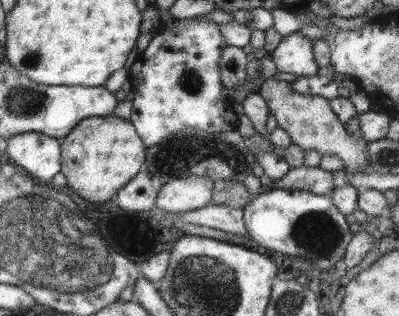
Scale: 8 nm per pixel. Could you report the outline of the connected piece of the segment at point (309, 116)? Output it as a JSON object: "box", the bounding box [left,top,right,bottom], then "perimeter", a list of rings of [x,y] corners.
{"box":[256,77,368,175],"perimeter":[[[273,77],[263,81],[256,91],[266,102],[270,114],[274,115],[277,126],[289,135],[292,144],[304,151],[314,150],[322,155],[336,155],[343,161],[341,170],[348,175],[364,173],[368,169],[365,158],[365,143],[368,141],[356,142],[353,140],[352,134],[348,134],[344,130],[343,123],[340,123],[332,113],[326,99],[318,95],[300,95],[291,88],[290,83],[276,81]]]}

